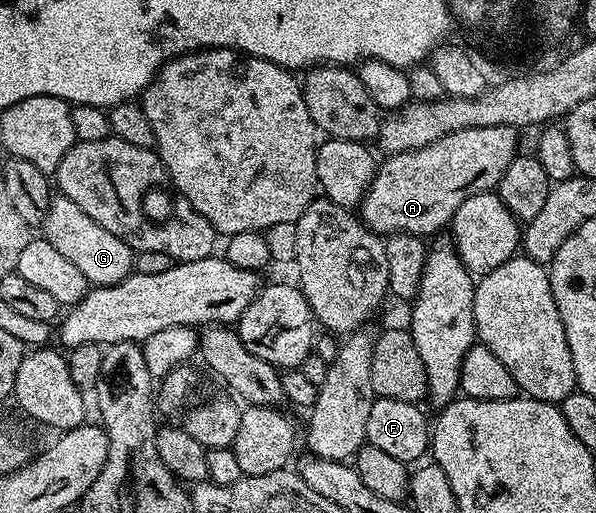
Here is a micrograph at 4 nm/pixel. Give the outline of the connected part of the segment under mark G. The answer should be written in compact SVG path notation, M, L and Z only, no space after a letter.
M63 195L53 196L48 214L44 216L42 226L44 240L54 243L54 247L70 263L75 263L86 275L89 286L116 285L124 281L134 269L134 250L125 241L118 239L118 235L110 235L106 227L94 223L78 203L70 203Z

